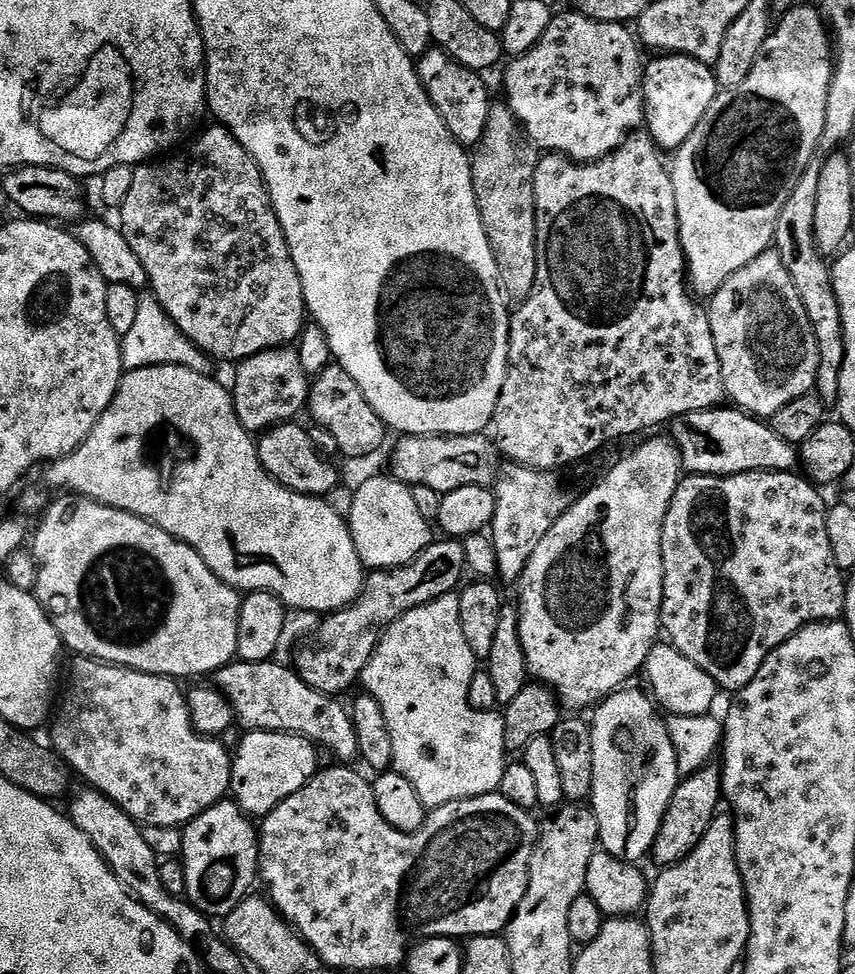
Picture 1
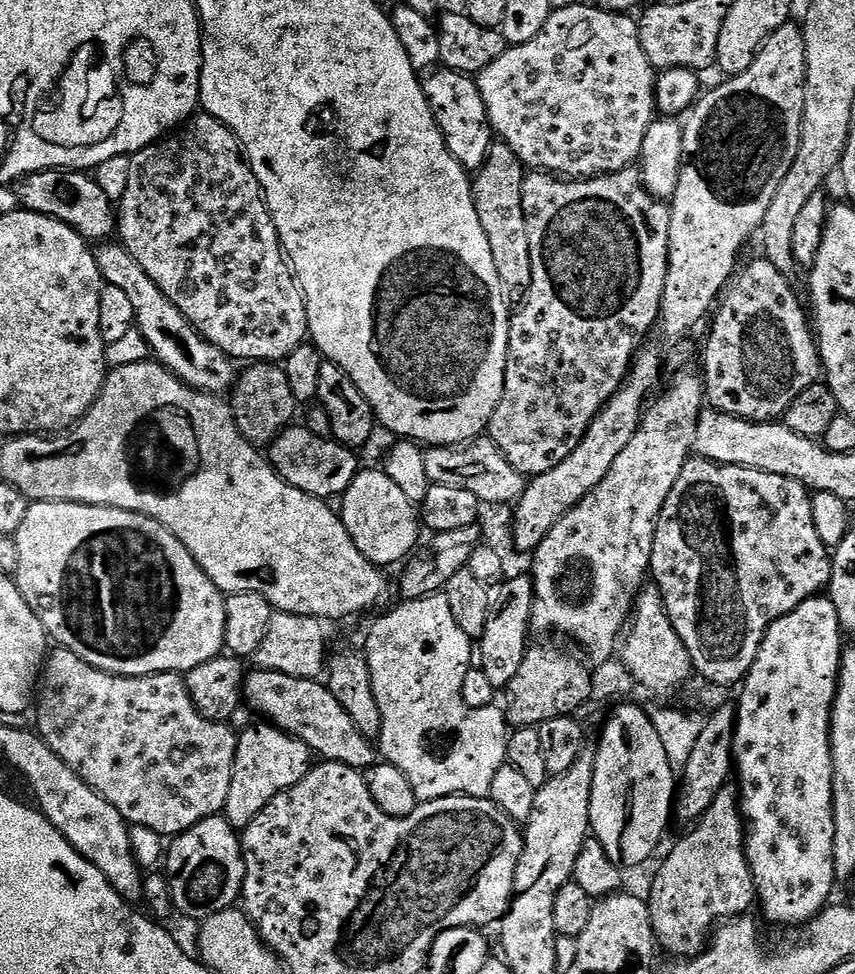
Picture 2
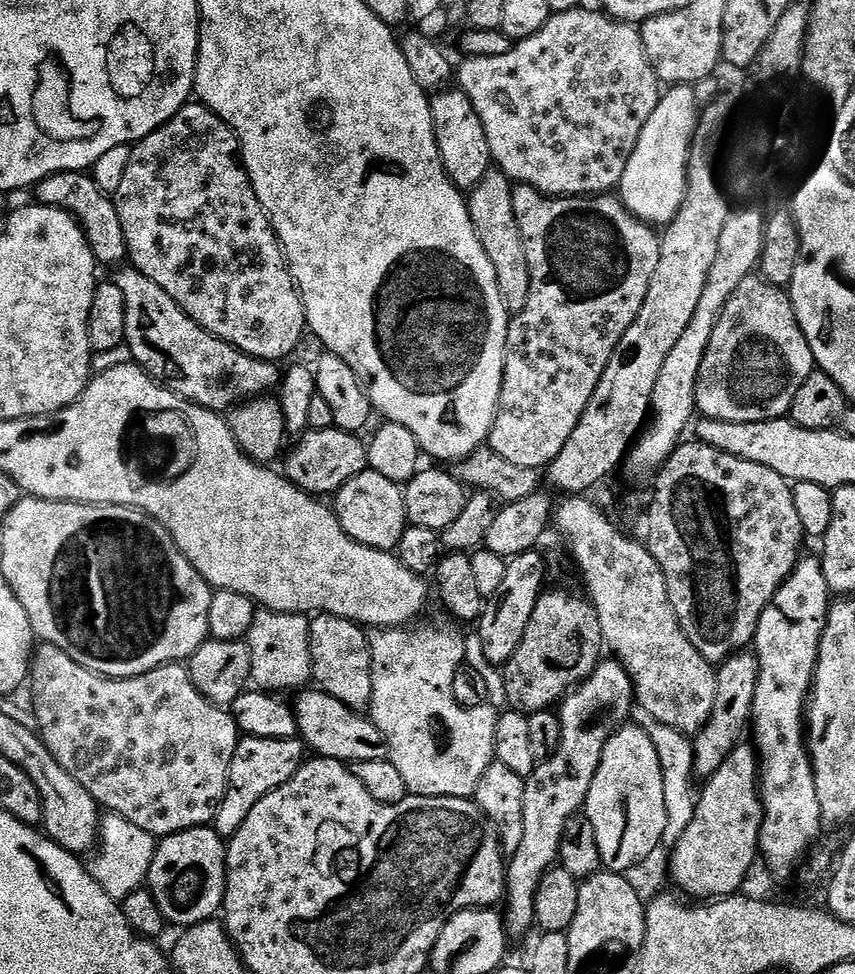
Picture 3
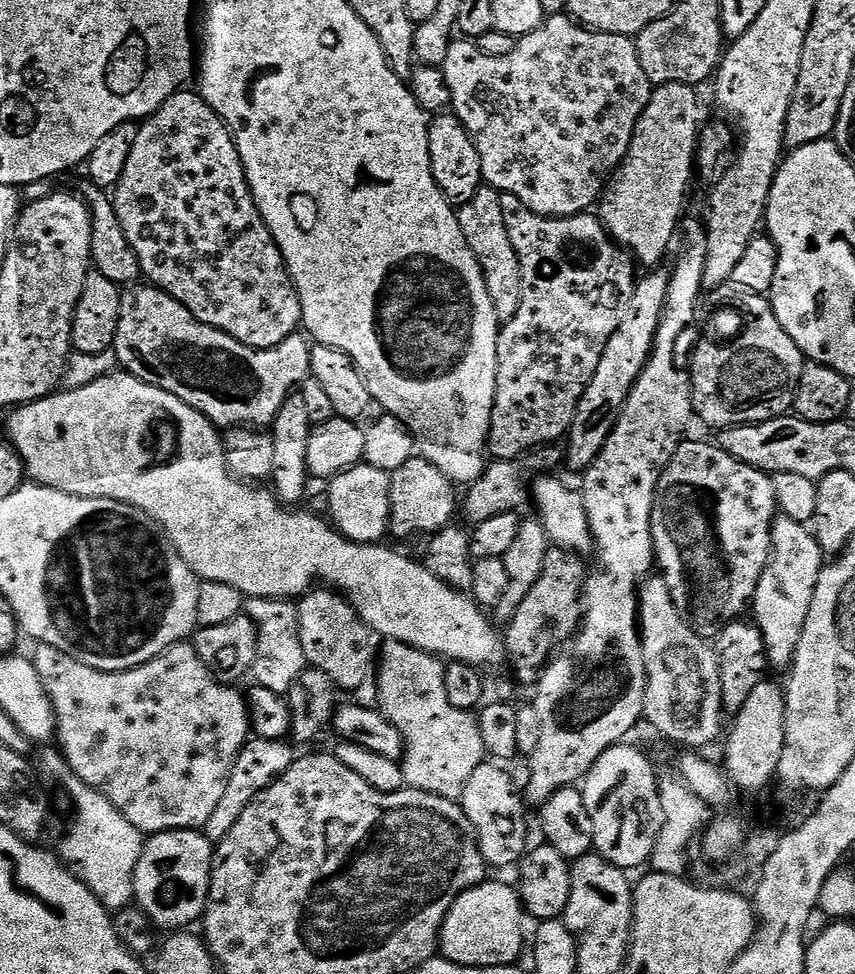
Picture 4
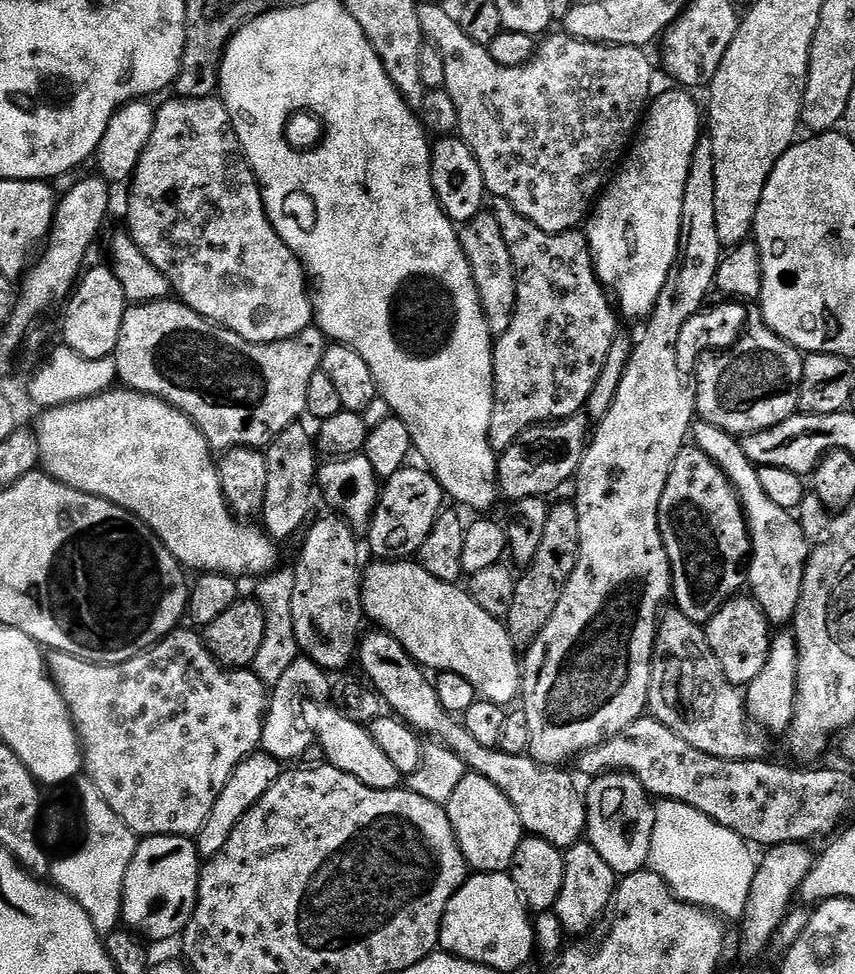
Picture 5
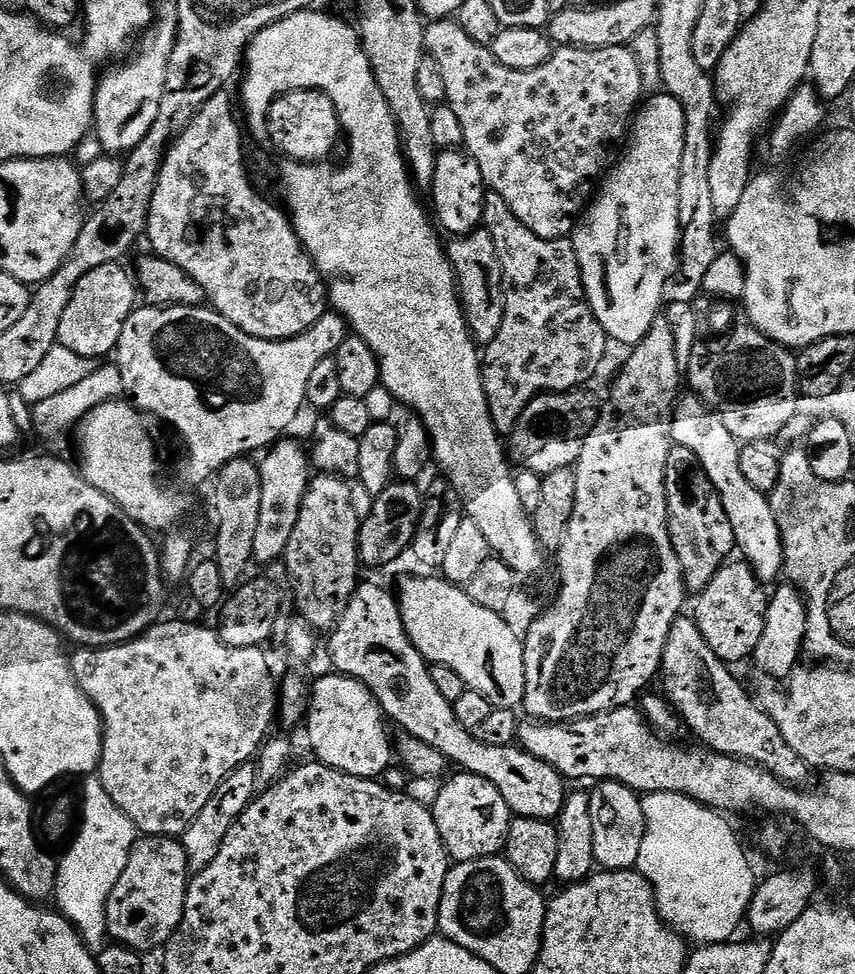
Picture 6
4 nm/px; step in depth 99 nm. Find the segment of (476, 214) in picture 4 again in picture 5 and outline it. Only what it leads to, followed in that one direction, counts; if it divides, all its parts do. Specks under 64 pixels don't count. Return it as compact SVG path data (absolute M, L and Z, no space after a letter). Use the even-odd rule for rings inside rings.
M482 210L459 229L460 245L470 262L478 298L482 302L484 317L493 337L498 337L512 321L512 311L516 305L516 271L512 266L506 240L502 238L502 228L493 218L491 211Z

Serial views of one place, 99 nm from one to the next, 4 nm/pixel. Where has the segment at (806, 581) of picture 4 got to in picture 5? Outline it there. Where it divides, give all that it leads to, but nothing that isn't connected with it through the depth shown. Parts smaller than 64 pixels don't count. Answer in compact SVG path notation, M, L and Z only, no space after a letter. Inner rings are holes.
M697 419L691 427L690 440L724 471L744 510L750 541L746 584L752 587L752 599L760 605L773 625L787 625L784 623L787 620L789 623L795 617L800 591L804 588L804 566L809 554L809 539L804 536L797 517L789 509L778 506L778 502L772 501L766 495L766 490L762 490L757 476L759 469L750 458L746 458L746 450L737 437L710 422Z

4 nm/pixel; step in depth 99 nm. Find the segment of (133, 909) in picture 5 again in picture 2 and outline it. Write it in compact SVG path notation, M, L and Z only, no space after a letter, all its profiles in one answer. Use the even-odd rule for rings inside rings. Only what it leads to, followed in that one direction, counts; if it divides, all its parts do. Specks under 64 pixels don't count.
M223 815L211 816L198 822L190 830L180 833L171 841L166 852L166 875L172 891L172 907L178 913L189 916L195 922L203 922L206 917L218 914L222 910L233 907L241 899L244 891L244 851L240 845L241 833L230 826Z

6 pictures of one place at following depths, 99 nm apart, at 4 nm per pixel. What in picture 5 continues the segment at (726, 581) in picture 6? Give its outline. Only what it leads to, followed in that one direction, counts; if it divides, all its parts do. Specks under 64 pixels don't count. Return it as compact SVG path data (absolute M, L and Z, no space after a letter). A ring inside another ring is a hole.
M733 595L721 603L716 613L708 619L704 637L710 642L710 650L714 658L718 658L718 666L722 666L722 674L726 674L729 682L737 686L747 686L754 682L758 670L762 670L765 665L771 644L770 631L768 632L770 621L751 595L740 595Z

